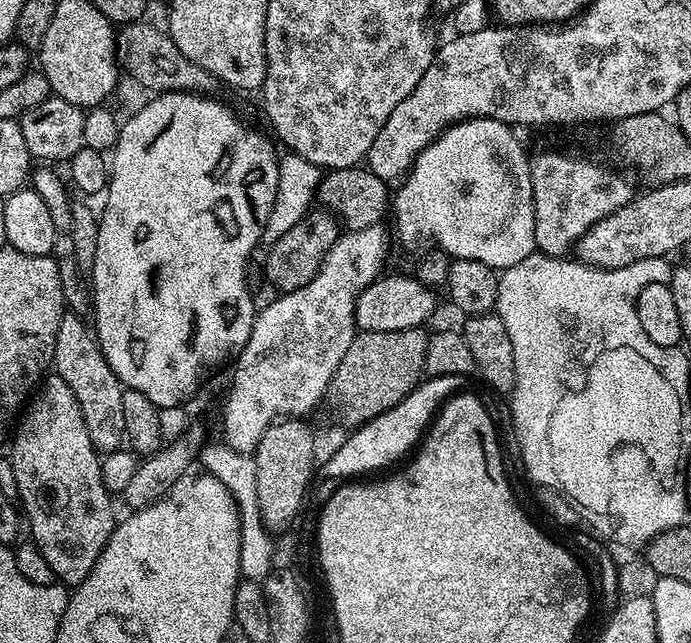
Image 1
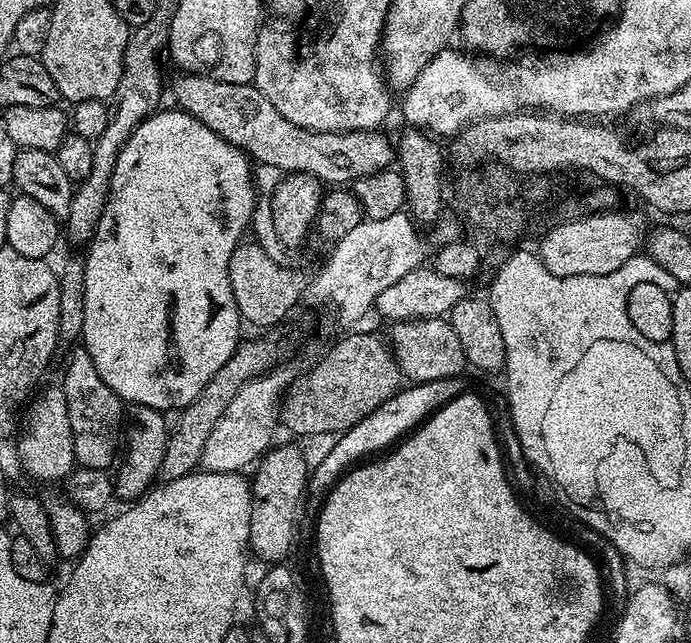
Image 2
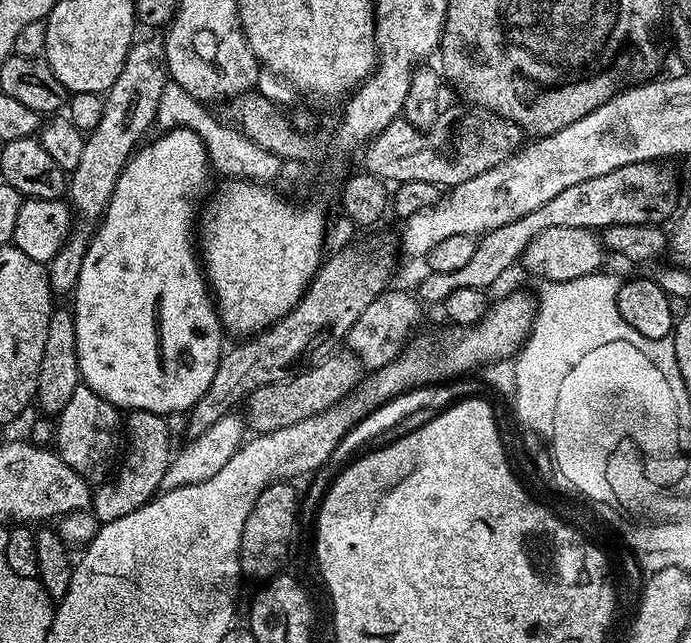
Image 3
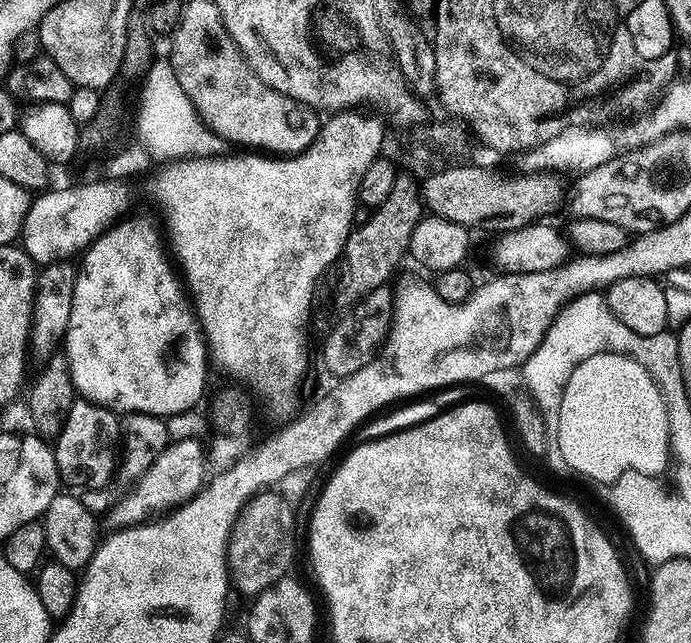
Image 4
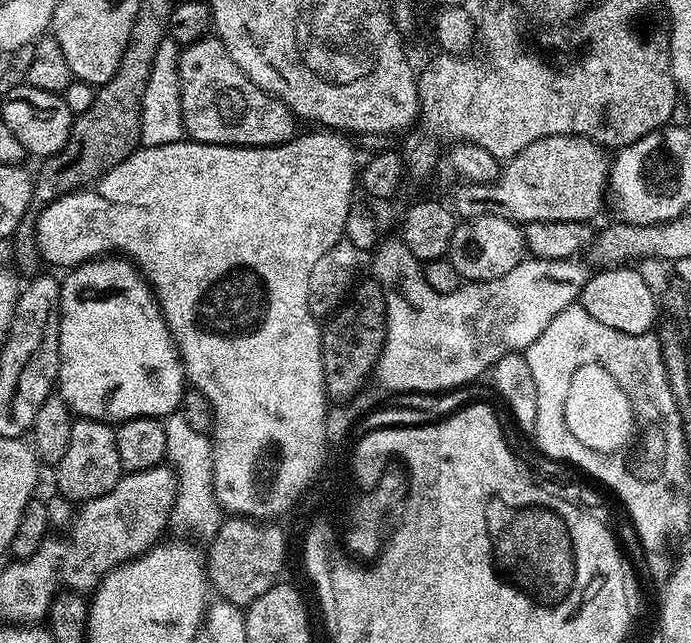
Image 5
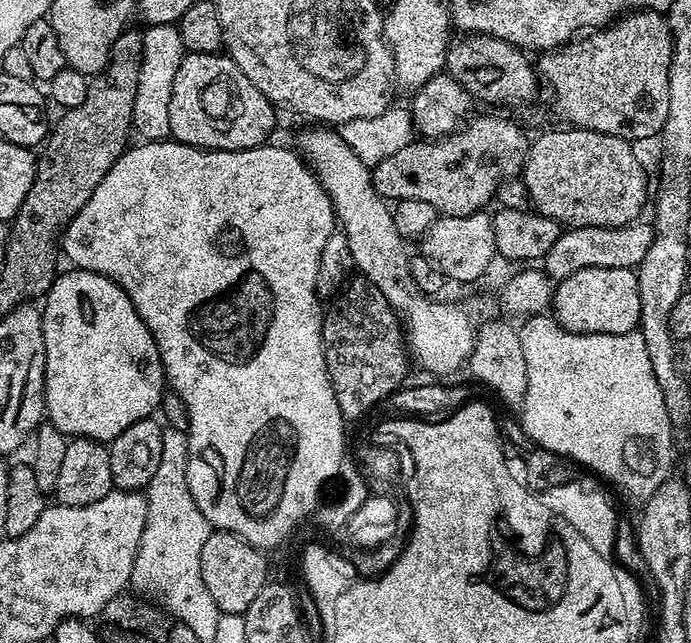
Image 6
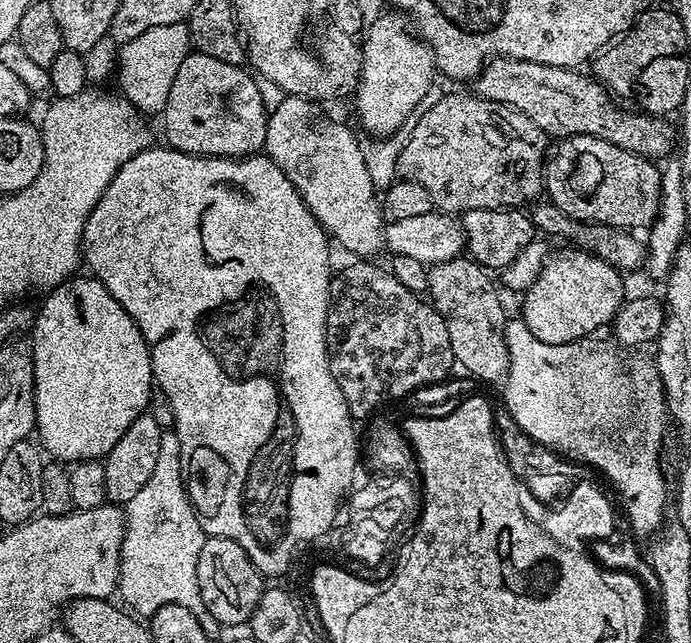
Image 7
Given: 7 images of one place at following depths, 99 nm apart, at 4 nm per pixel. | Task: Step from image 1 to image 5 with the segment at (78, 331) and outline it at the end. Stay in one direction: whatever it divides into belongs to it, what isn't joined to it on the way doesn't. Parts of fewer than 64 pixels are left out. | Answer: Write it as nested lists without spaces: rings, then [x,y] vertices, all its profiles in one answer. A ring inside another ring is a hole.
[[[76,418],[72,421],[73,430],[66,454],[54,465],[56,472],[55,491],[71,502],[83,502],[102,498],[102,494],[110,494],[114,486],[118,486],[124,472],[118,456],[117,429],[111,424],[103,424],[100,420]]]

